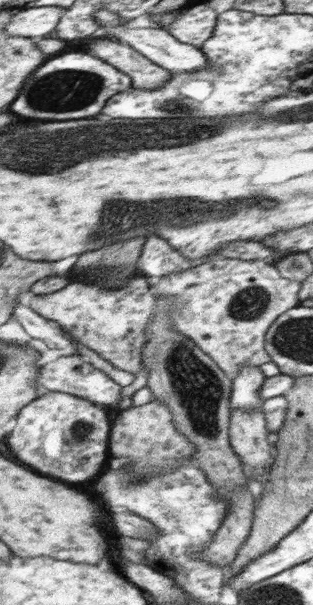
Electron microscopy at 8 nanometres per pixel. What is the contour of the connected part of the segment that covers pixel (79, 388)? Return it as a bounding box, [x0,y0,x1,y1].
[37,355,120,411]

